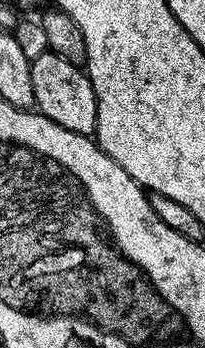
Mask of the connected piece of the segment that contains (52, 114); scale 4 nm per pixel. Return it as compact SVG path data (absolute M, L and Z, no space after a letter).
M45 53L31 59L33 76L33 96L38 113L53 120L55 126L69 134L94 135L97 124L97 100L93 84L86 69L80 63L65 60L65 56Z

